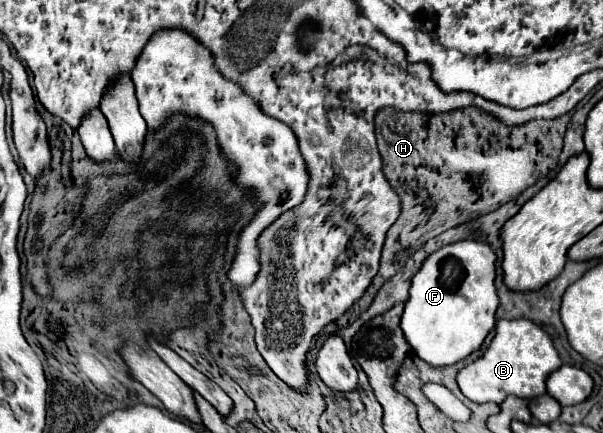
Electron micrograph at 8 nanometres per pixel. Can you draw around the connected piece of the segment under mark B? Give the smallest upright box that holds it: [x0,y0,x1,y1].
[458,320,562,404]

